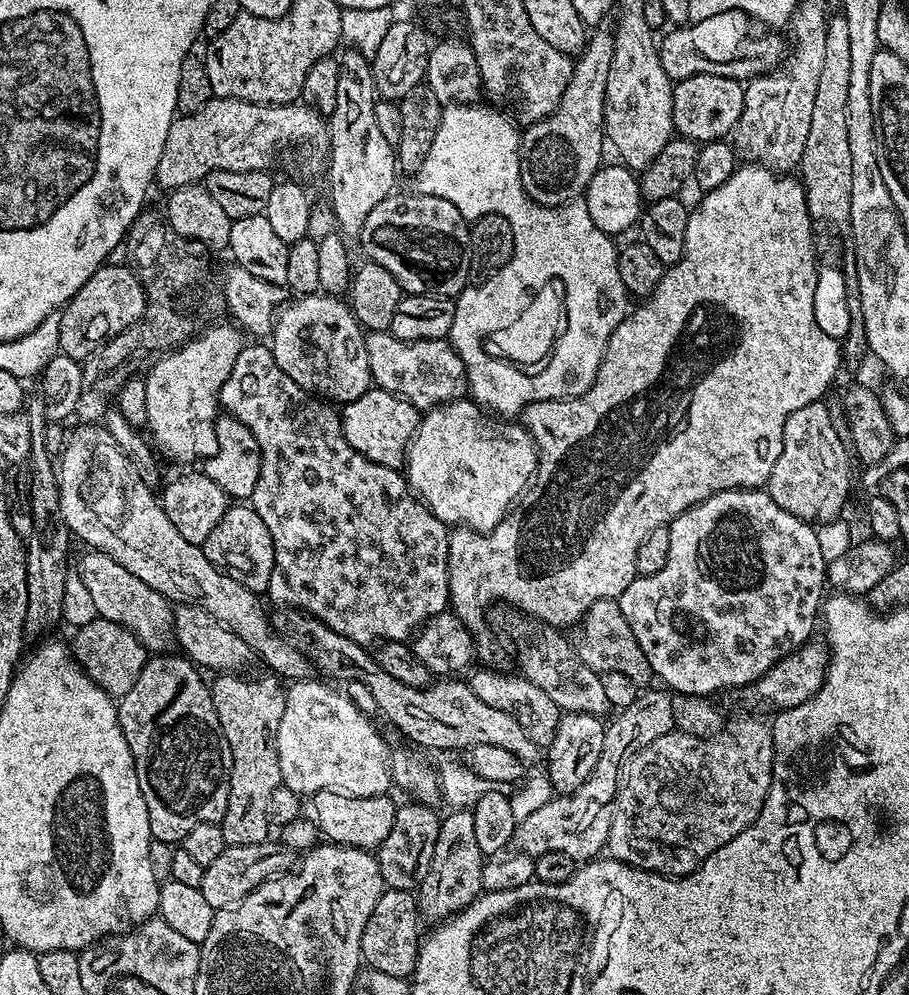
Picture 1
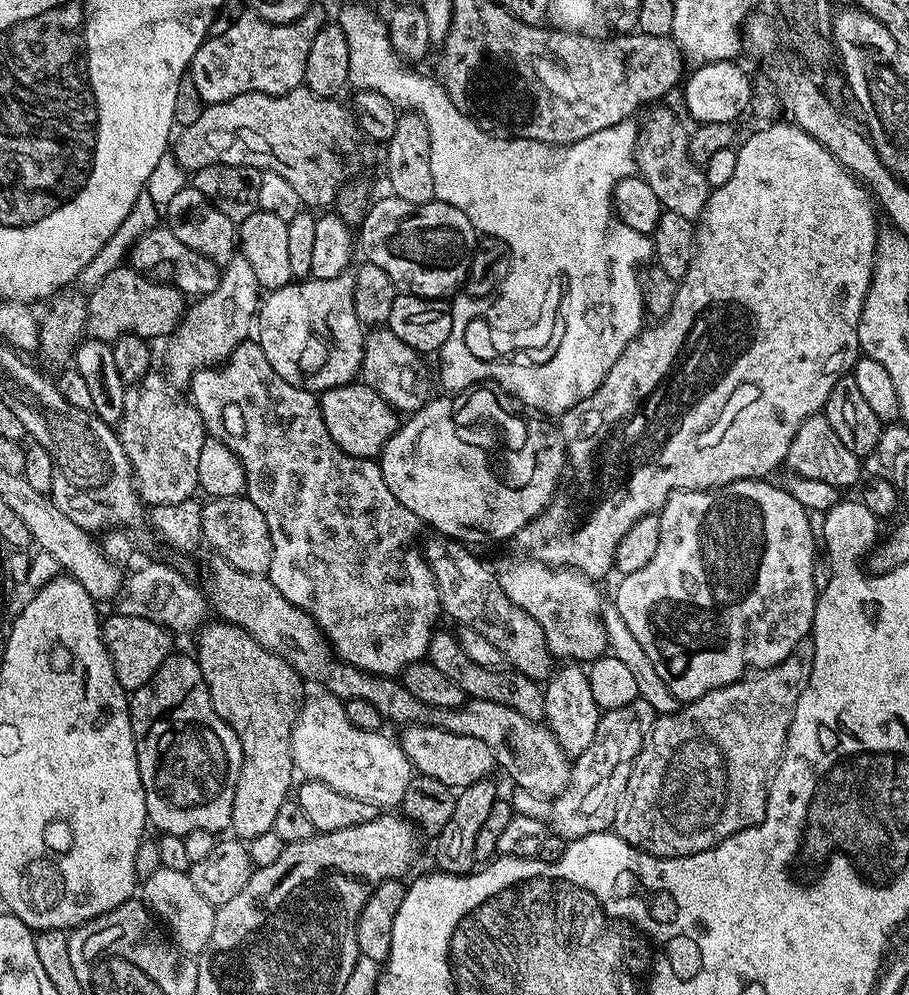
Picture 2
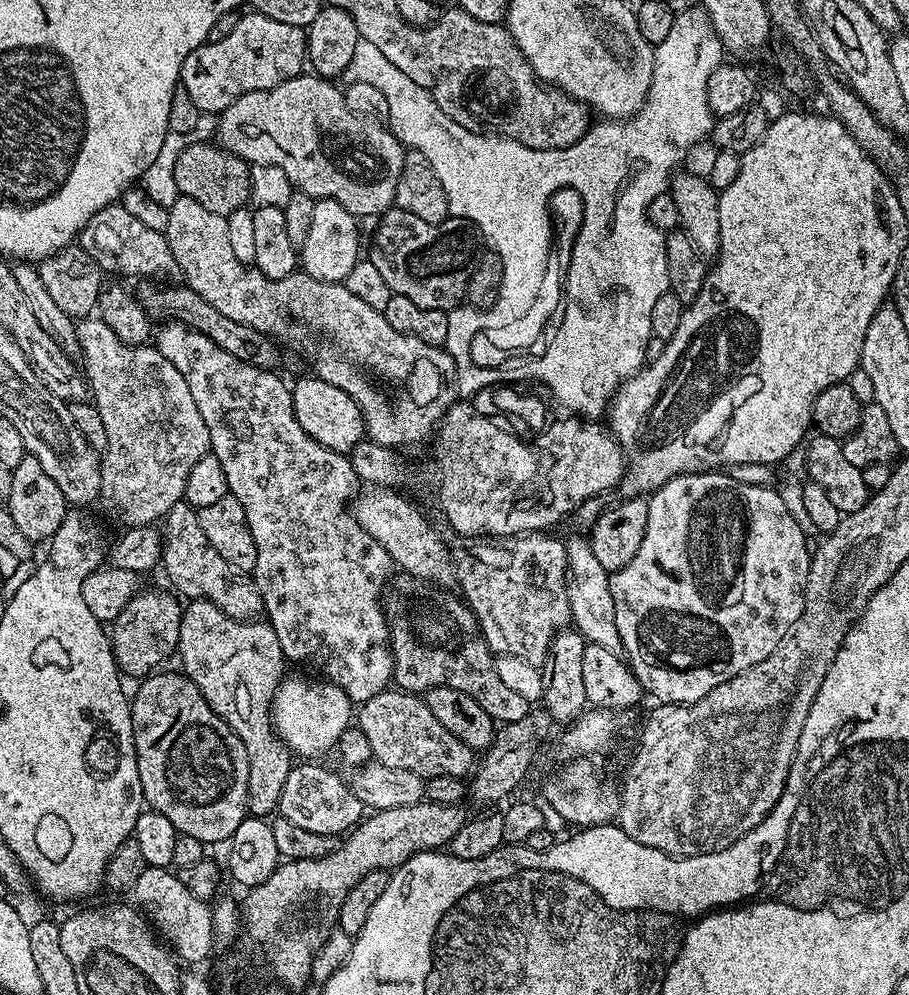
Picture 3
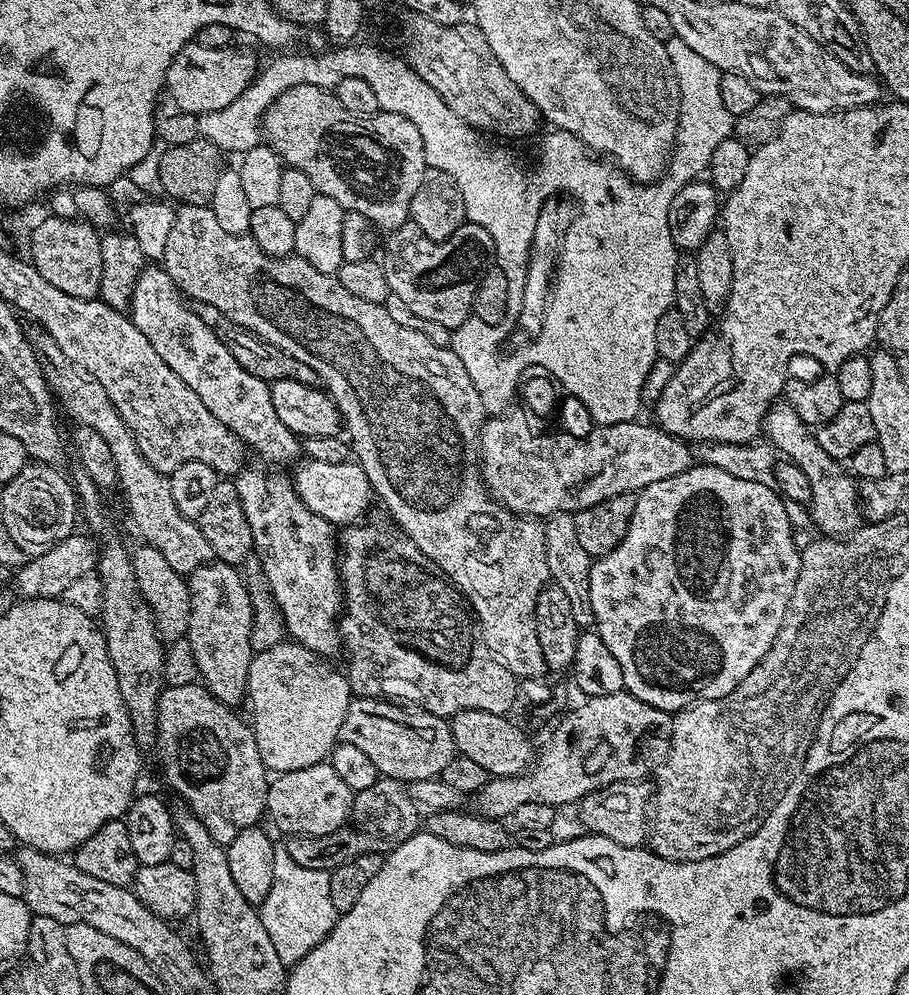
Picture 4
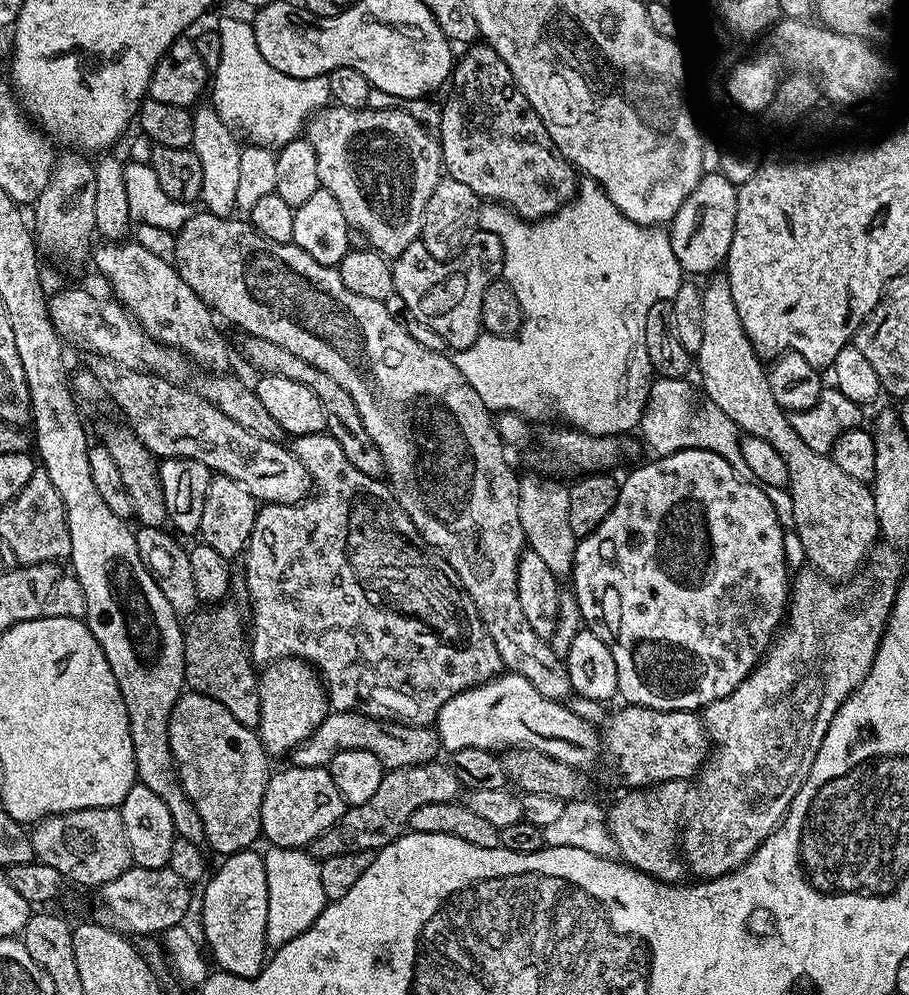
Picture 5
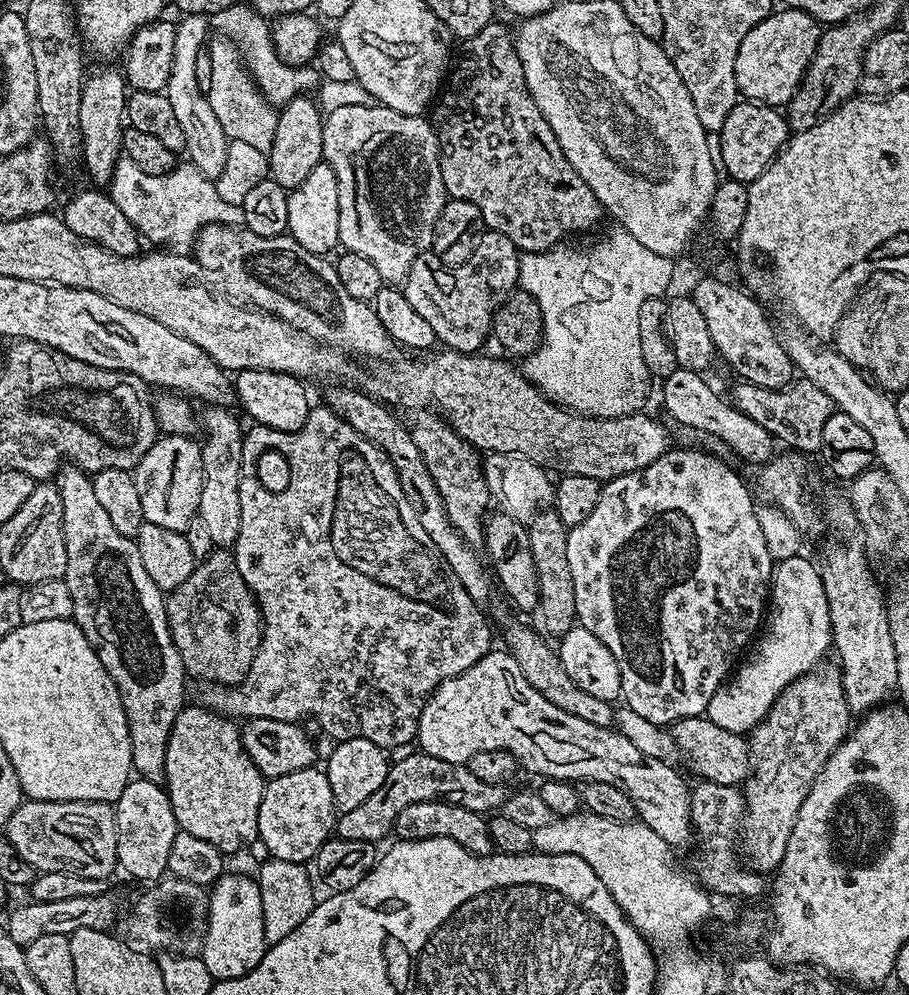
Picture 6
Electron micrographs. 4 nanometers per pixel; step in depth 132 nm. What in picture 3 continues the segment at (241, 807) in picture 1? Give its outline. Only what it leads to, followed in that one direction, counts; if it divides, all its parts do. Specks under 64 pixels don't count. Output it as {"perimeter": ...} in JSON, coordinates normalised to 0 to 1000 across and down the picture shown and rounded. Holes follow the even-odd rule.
{"perimeter":[[[207,603],[201,608],[201,613],[200,629],[196,633],[196,649],[194,650],[196,660],[198,659],[197,670],[202,678],[211,682],[213,689],[218,689],[231,714],[235,714],[235,718],[243,720],[257,734],[257,738],[266,742],[266,750],[271,750],[275,770],[274,817],[282,822],[298,821],[308,811],[310,790],[315,790],[315,782],[323,770],[322,757],[311,747],[299,727],[299,704],[315,679],[315,674],[312,674],[315,664],[310,657],[310,649],[306,649],[306,637],[301,637],[298,627],[287,625],[285,622],[259,623],[253,621],[230,603]]]}

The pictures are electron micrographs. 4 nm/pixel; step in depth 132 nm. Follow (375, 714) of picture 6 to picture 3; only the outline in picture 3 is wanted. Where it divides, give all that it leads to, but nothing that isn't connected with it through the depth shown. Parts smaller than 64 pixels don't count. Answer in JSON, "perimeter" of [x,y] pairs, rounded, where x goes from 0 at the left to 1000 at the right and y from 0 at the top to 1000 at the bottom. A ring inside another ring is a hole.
{"perimeter":[[[444,581],[431,596],[426,596],[427,645],[431,648],[431,678],[435,686],[450,697],[465,697],[477,689],[495,689],[499,693],[508,693],[508,697],[517,697],[517,702],[521,702],[521,706],[526,706],[526,710],[530,710],[530,714],[539,718],[541,725],[550,728],[579,722],[583,715],[580,702],[550,680],[550,675],[546,672],[547,660],[537,652],[519,612],[505,598],[496,599],[493,594],[492,590],[474,585]]]}

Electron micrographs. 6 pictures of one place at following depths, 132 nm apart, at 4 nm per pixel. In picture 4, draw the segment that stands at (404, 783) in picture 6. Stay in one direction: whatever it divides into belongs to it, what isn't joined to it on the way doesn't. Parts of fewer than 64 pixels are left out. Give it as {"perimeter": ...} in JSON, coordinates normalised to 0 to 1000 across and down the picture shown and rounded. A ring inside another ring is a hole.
{"perimeter":[[[419,782],[411,786],[411,790],[403,790],[403,794],[388,799],[387,812],[383,816],[381,826],[376,826],[372,834],[353,840],[350,838],[317,840],[310,849],[329,869],[364,877],[365,873],[398,858],[429,857],[442,846],[457,840],[463,832],[464,813],[451,802],[448,791],[439,784]]]}

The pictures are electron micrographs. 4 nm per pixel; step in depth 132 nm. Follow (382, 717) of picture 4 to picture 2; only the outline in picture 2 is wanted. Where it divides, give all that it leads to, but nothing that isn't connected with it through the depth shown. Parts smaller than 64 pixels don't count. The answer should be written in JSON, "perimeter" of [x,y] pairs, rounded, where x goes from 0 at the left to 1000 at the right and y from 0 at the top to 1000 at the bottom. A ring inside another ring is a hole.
{"perimeter":[[[454,728],[441,736],[444,737],[438,741],[438,747],[454,773],[463,780],[472,780],[486,786],[486,790],[492,792],[505,794],[517,790],[521,786],[540,781],[541,772],[547,771],[541,753],[532,746],[526,746],[526,742],[499,738],[492,736],[490,732],[466,728]]]}

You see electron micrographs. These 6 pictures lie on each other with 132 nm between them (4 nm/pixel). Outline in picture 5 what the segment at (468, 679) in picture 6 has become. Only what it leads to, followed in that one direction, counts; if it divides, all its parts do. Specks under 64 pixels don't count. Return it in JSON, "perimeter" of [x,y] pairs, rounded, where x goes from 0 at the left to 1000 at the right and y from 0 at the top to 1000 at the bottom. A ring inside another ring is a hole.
{"perimeter":[[[561,674],[495,702],[480,717],[477,731],[485,749],[494,757],[514,752],[586,752],[614,766],[642,774],[662,756],[662,740],[656,730],[629,718],[620,706],[592,697],[579,681]]]}

